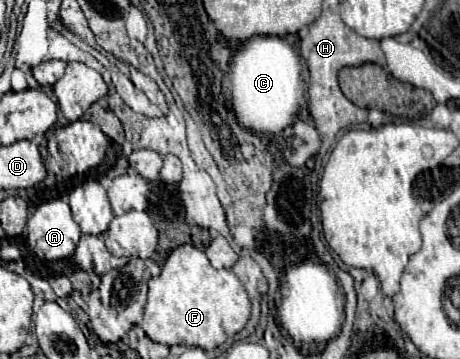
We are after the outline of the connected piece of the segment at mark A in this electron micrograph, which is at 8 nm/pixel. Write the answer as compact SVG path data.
M52 199L42 203L28 219L28 245L46 261L74 255L80 239L80 227L70 215L68 201Z

